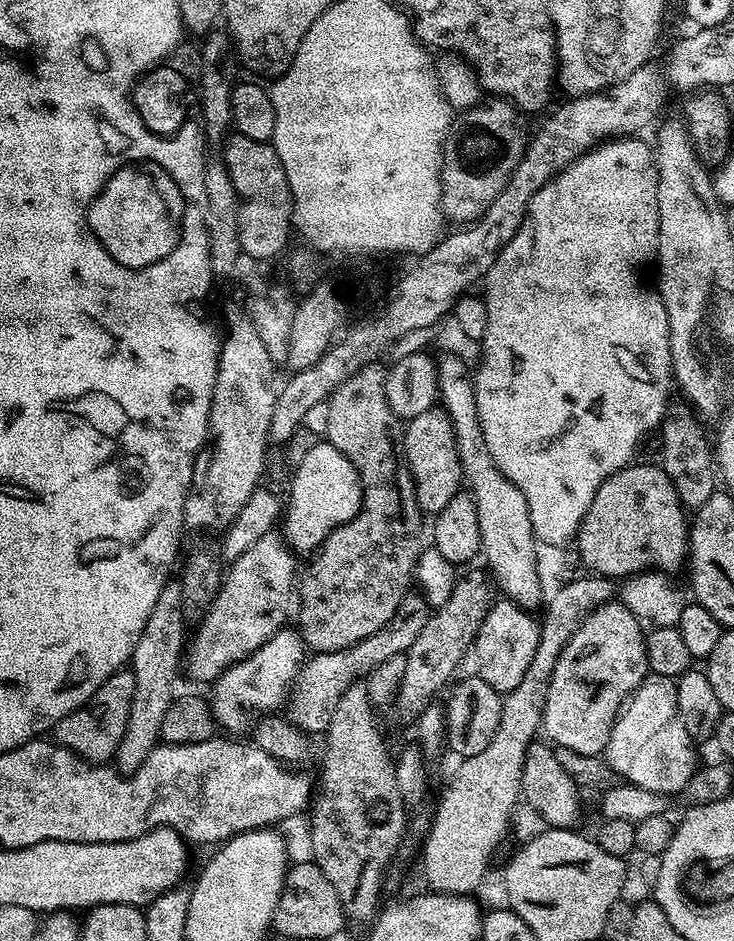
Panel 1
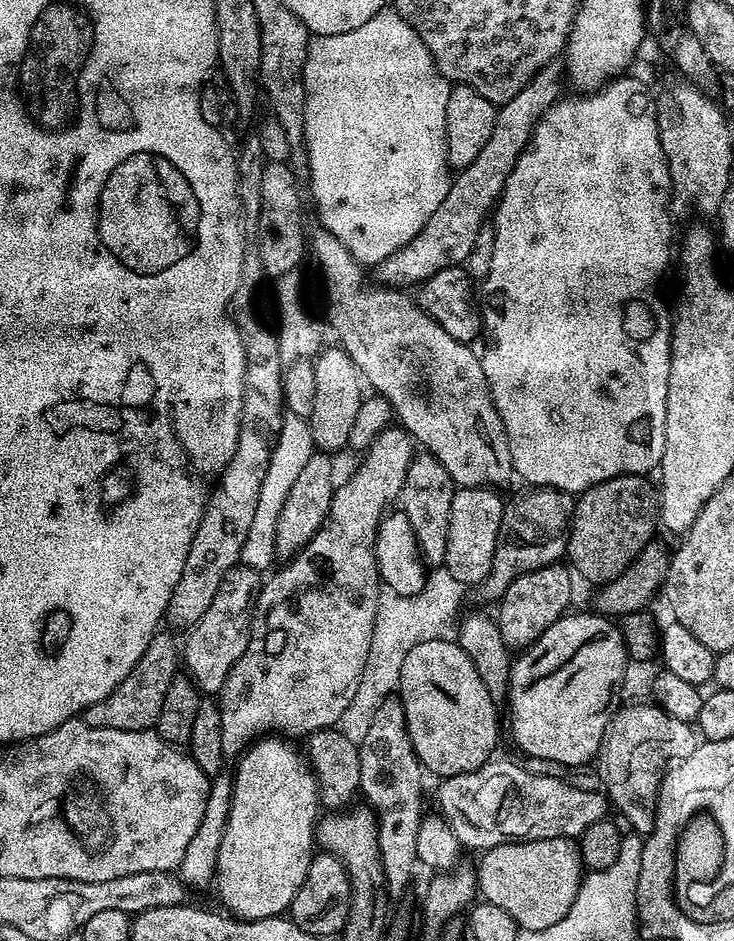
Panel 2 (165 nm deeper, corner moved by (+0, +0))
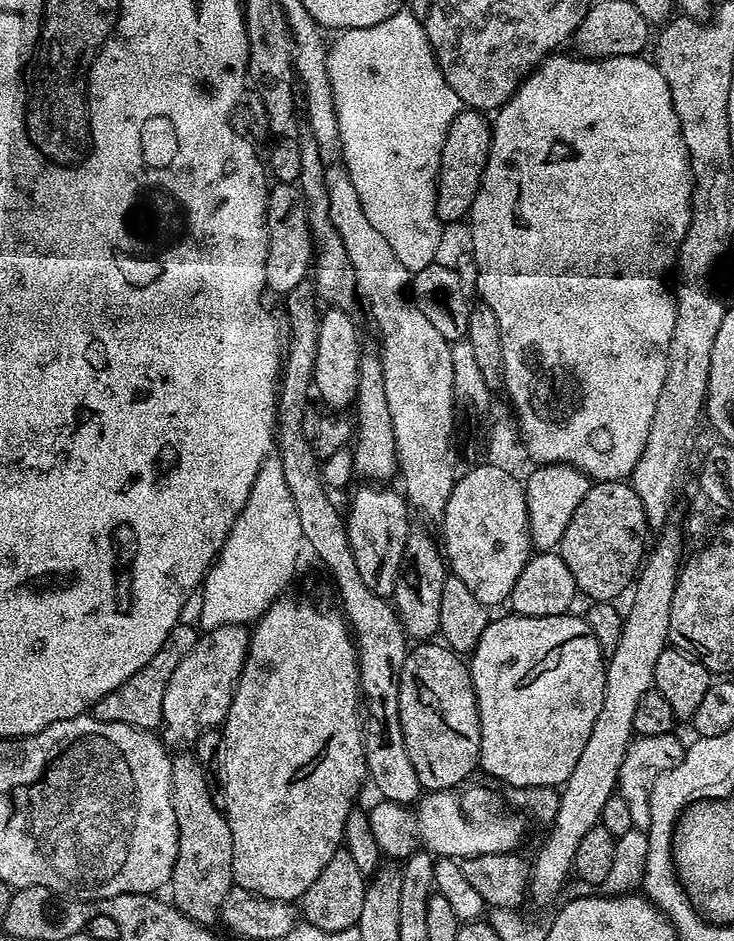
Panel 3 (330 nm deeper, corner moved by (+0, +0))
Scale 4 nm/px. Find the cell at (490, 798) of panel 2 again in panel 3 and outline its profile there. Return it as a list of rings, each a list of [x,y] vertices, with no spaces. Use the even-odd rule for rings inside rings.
[[[428,790],[421,795],[414,810],[393,800],[377,799],[373,808],[367,809],[374,842],[378,842],[385,857],[393,856],[396,862],[423,846],[440,858],[467,858],[499,852],[515,853],[524,840],[524,820],[520,816],[492,816],[479,824],[461,809],[461,797],[452,790]]]

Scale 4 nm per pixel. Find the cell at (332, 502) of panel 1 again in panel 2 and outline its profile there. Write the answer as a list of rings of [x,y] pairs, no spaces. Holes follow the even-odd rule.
[[[333,346],[333,348],[328,349],[327,348],[328,347],[325,347],[323,351],[321,351],[319,355],[315,357],[312,366],[312,369],[314,370],[314,410],[312,411],[312,415],[310,417],[310,423],[312,425],[313,445],[315,445],[315,447],[319,449],[321,453],[335,454],[334,452],[338,451],[339,448],[341,448],[341,450],[344,450],[347,449],[348,447],[348,439],[350,438],[350,429],[353,427],[354,418],[357,417],[358,408],[360,406],[360,402],[362,399],[362,393],[360,393],[360,384],[362,388],[362,380],[357,373],[356,367],[354,366],[354,362],[351,360],[351,358],[348,357],[346,353],[344,353],[343,348],[339,346]]]

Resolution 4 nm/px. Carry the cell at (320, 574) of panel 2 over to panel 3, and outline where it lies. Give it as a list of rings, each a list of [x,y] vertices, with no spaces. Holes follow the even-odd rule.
[[[365,347],[360,354],[358,366],[358,390],[354,401],[358,427],[354,432],[354,451],[352,457],[359,475],[369,476],[376,482],[388,482],[398,472],[394,426],[390,422],[390,406],[386,402],[386,382],[382,374],[382,362],[379,351],[374,347]],[[360,422],[360,424],[359,424]]]

